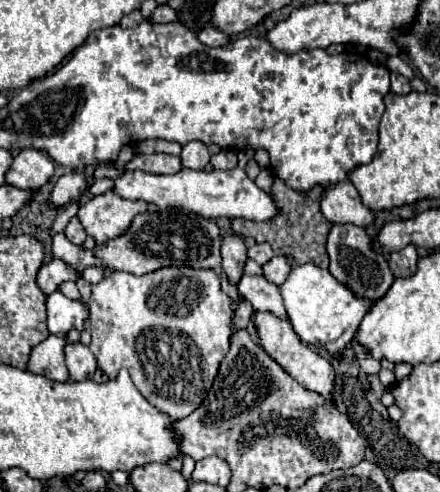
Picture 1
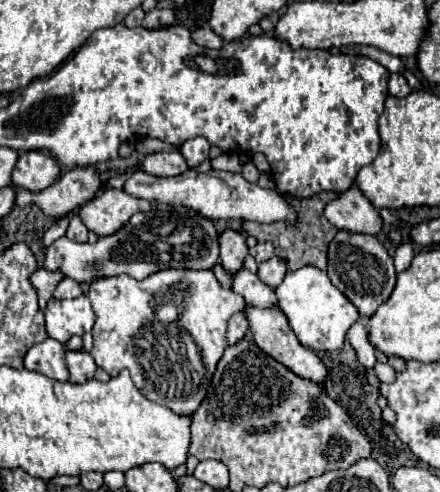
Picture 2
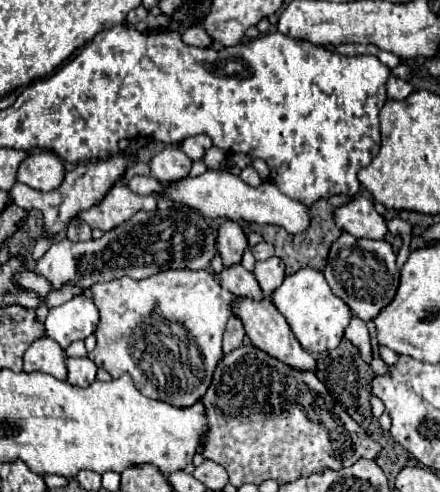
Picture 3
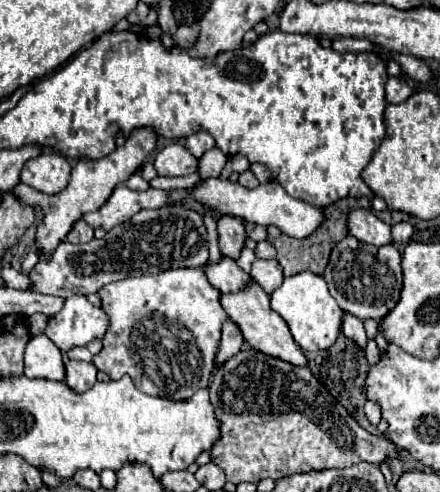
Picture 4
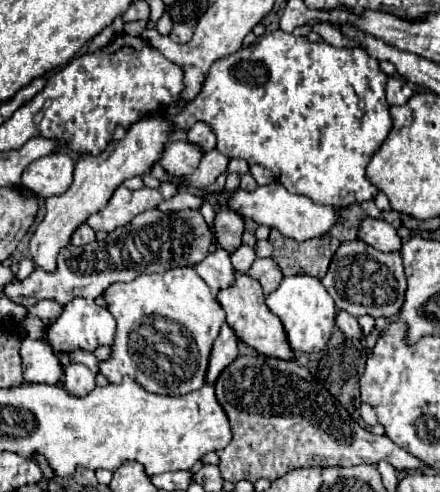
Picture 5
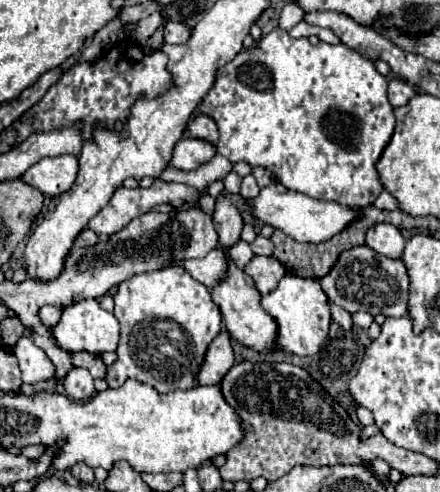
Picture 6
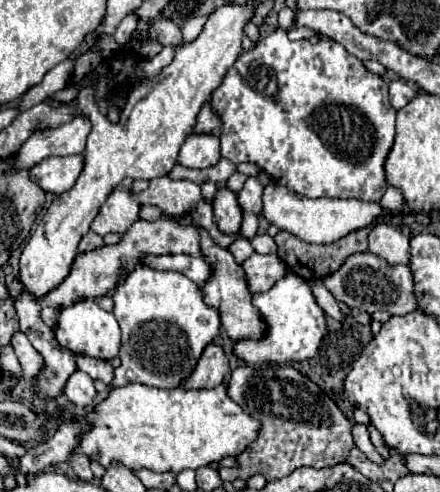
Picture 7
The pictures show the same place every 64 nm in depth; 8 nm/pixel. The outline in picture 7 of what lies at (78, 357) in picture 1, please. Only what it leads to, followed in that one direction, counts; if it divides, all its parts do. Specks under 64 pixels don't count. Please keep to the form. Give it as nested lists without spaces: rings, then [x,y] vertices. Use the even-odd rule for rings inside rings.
[[[76,370],[68,382],[66,382],[66,388],[64,388],[64,394],[68,396],[68,400],[80,408],[86,408],[94,402],[94,396],[96,396],[96,390],[94,390],[94,380],[82,372],[82,370]]]

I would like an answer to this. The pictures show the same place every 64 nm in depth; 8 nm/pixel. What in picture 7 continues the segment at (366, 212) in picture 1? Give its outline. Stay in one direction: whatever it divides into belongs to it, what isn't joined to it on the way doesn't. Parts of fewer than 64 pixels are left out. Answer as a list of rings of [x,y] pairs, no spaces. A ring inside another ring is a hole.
[[[378,224],[368,234],[368,250],[388,264],[410,264],[408,258],[410,240],[400,232],[400,228],[390,224]]]

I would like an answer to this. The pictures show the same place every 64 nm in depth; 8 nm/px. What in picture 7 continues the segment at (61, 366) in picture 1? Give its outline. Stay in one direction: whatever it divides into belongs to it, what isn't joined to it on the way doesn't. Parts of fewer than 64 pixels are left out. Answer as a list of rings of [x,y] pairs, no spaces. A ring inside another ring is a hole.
[[[24,332],[14,334],[12,348],[20,360],[24,380],[34,380],[40,374],[40,370],[44,368],[44,358],[34,350],[34,346],[30,344],[30,340],[26,338]]]

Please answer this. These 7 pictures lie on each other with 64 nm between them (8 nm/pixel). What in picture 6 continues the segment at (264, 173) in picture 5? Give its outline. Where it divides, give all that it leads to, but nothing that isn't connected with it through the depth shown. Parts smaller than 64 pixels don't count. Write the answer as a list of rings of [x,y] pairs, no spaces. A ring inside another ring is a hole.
[[[254,167],[252,169],[252,175],[255,177],[260,188],[268,186],[274,179],[273,174],[262,167]]]

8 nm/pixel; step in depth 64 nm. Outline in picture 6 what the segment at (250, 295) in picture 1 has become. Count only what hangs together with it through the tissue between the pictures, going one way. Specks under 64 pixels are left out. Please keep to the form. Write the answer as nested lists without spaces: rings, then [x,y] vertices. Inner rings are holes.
[[[214,248],[206,258],[182,260],[180,266],[186,272],[190,272],[190,276],[194,276],[198,282],[206,284],[208,288],[214,288],[218,282],[222,282],[226,278],[226,268],[228,268],[226,250]]]

